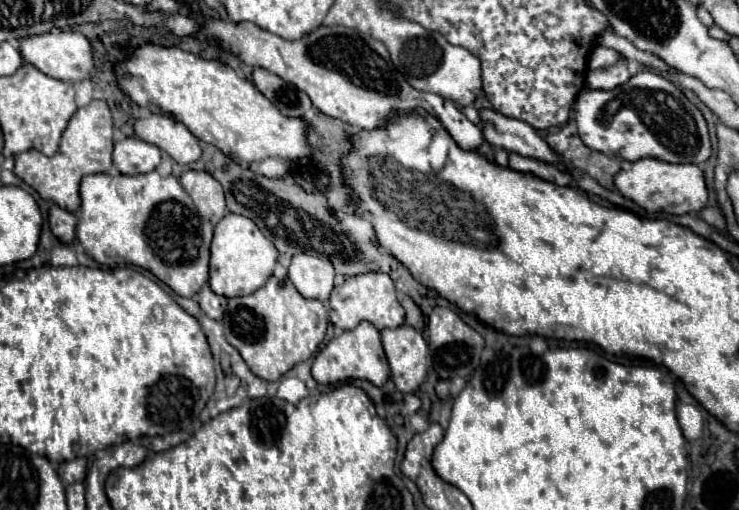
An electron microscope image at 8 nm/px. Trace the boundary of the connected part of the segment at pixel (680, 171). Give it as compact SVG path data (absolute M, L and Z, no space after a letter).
M643 158L631 164L631 170L623 170L615 178L617 190L639 204L647 212L665 212L665 214L687 214L699 212L707 204L707 186L703 170L697 164L669 164L655 158Z

